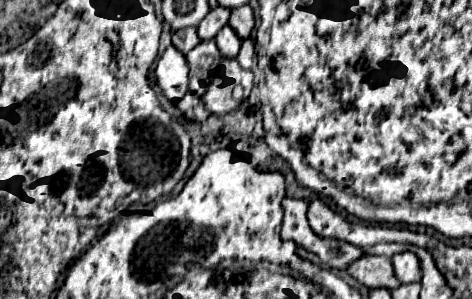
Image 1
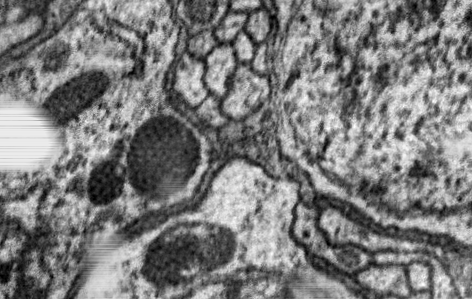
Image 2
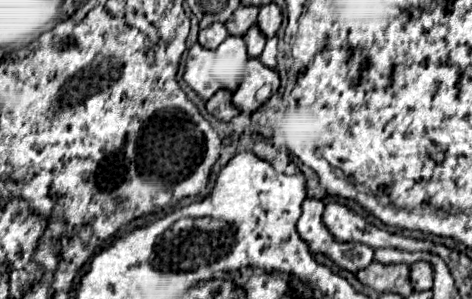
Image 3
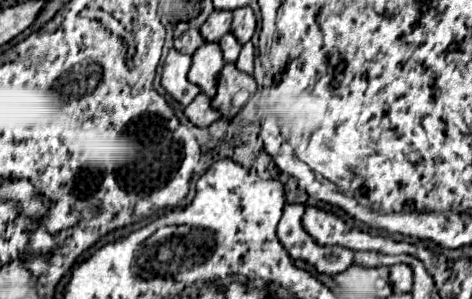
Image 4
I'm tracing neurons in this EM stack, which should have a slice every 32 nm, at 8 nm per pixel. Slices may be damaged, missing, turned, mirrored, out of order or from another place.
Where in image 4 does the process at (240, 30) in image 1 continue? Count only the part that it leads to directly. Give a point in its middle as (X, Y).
(244, 24)

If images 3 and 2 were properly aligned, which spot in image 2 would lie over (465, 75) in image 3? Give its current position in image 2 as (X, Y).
(456, 75)

